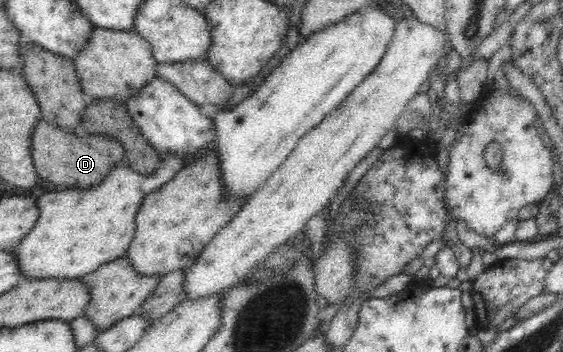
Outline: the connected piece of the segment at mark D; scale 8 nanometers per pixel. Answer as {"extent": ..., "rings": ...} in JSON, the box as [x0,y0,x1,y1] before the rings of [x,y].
{"extent":[32,120,126,191],"rings":[[[40,120],[38,125],[34,127],[32,133],[32,158],[34,158],[34,166],[39,178],[54,183],[56,189],[88,191],[92,187],[96,187],[108,174],[112,171],[112,167],[116,165],[126,164],[126,149],[116,140],[108,135],[85,135],[84,133],[75,134],[62,130],[47,121]]]}

